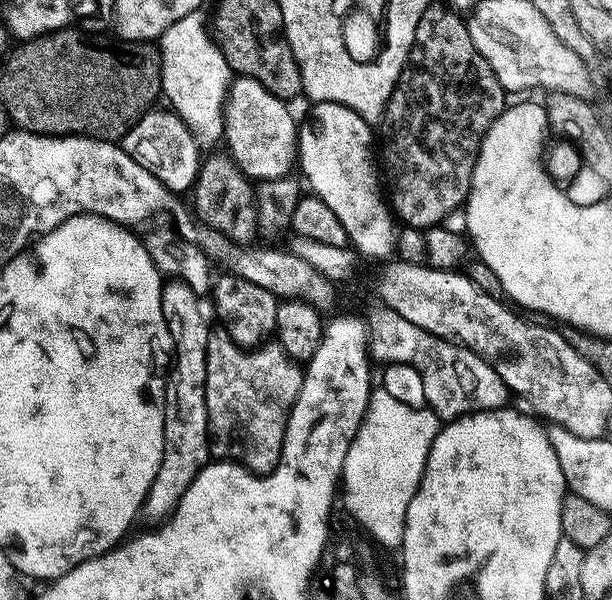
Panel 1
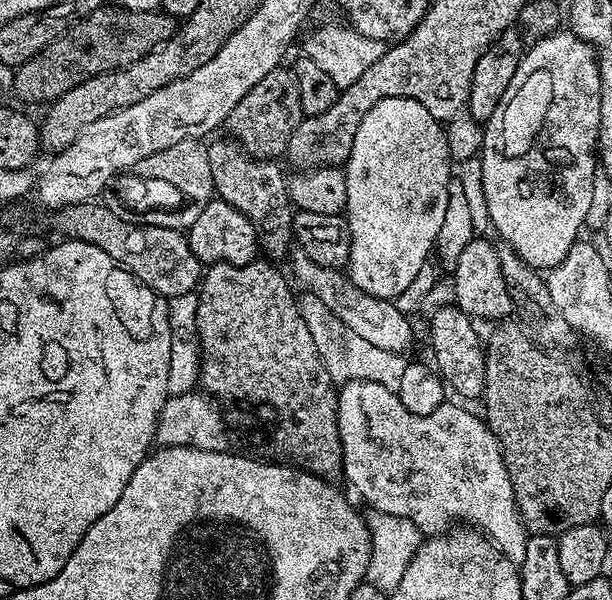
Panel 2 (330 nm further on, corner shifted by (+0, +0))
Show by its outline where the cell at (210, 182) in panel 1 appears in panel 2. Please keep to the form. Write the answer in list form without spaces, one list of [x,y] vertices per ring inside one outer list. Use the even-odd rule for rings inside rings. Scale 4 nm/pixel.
[[[281,66],[270,70],[234,110],[230,110],[226,125],[227,135],[235,140],[244,153],[253,156],[255,160],[276,160],[283,157],[288,150],[290,134],[304,119],[302,110],[302,98],[298,94],[298,82],[296,81],[295,71]]]

